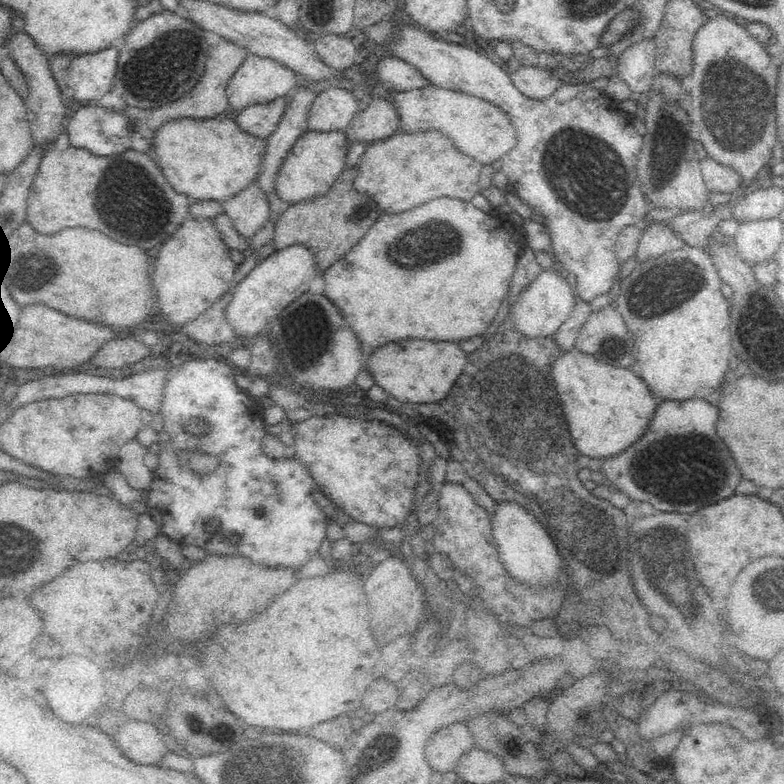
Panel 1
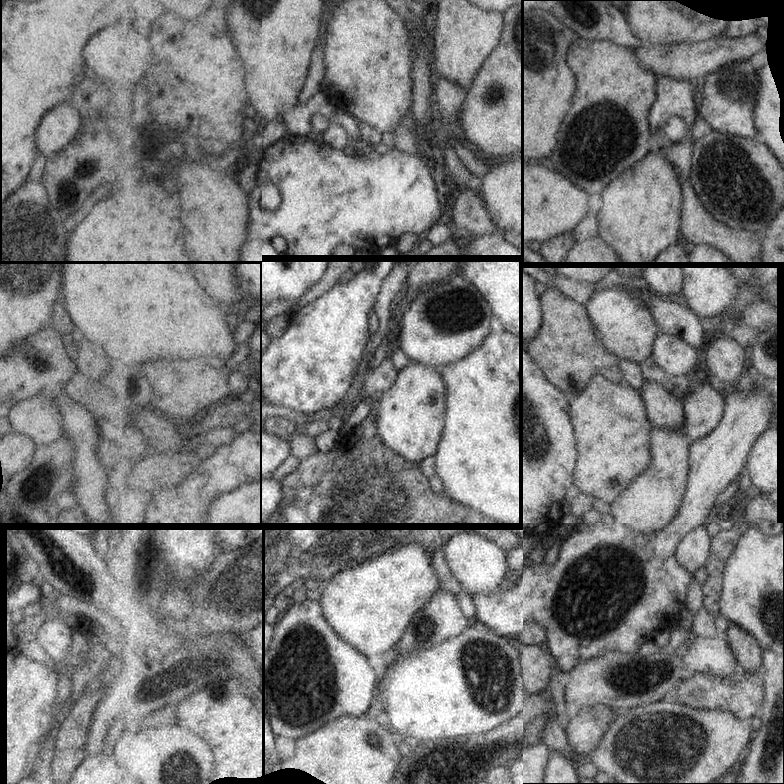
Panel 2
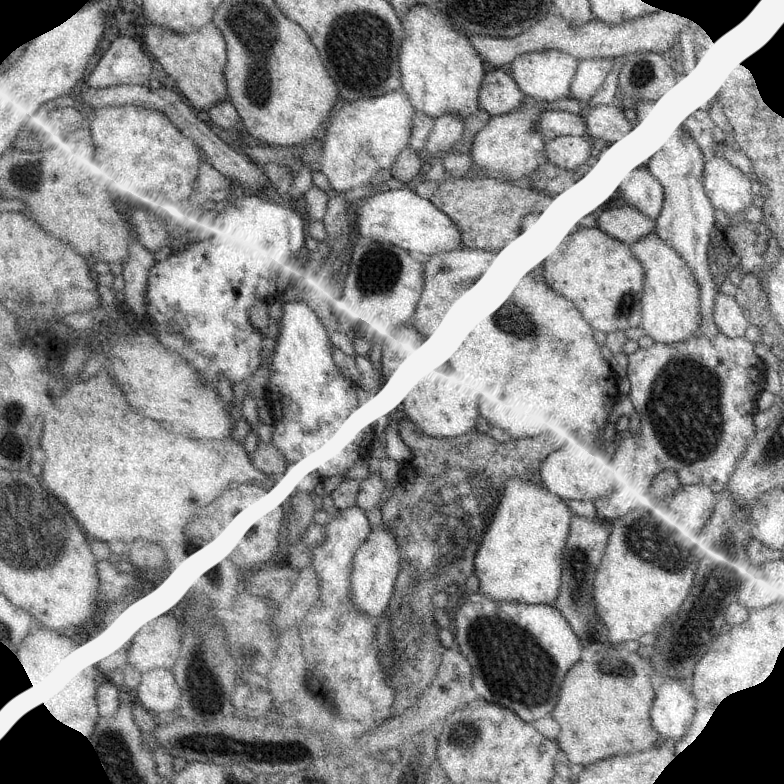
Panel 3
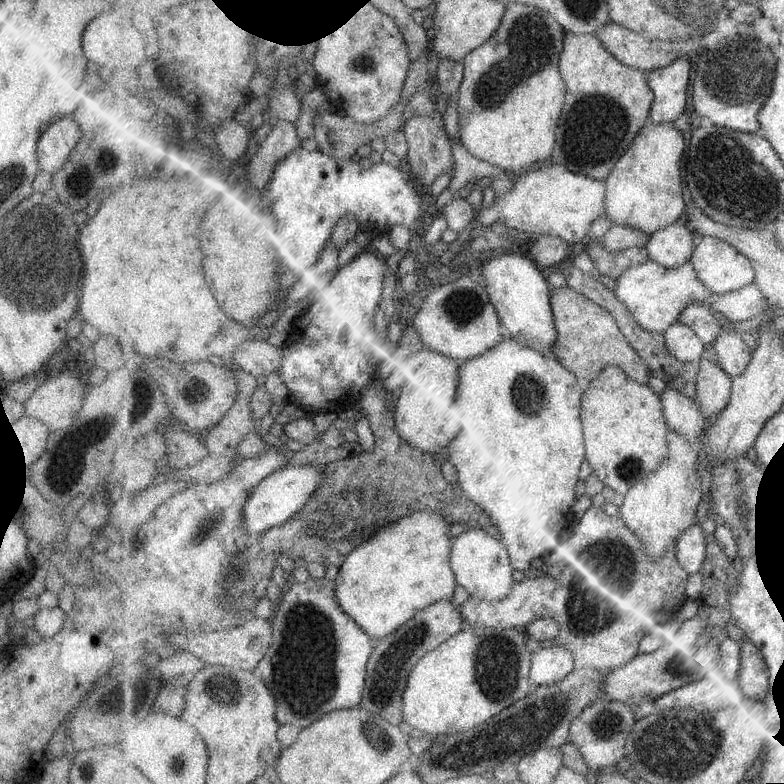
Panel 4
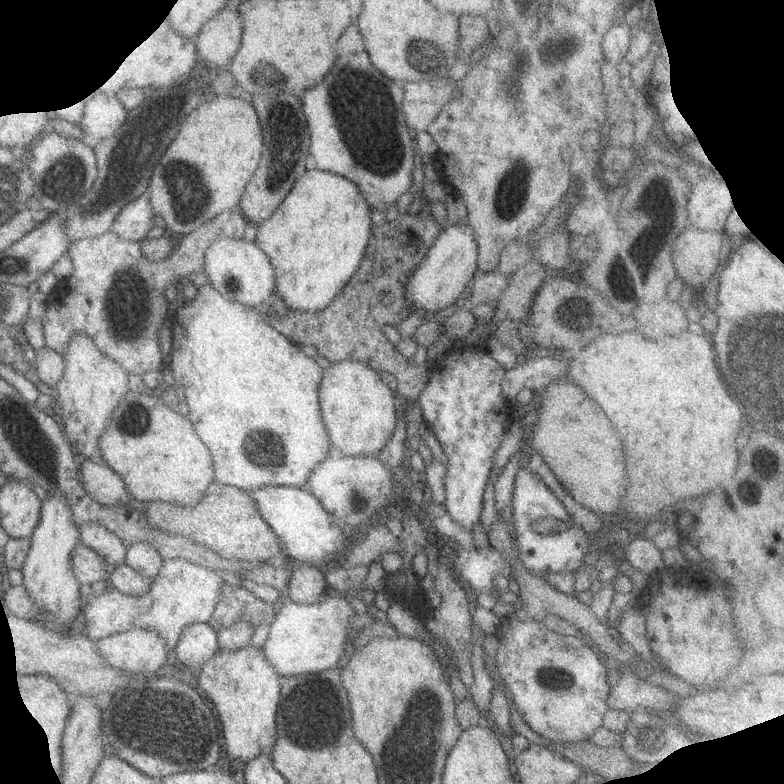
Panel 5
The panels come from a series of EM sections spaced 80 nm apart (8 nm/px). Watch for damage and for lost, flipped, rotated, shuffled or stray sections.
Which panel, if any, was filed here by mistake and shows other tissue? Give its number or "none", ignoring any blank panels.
none

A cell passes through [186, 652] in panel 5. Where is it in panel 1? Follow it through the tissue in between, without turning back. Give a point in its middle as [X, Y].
[261, 118]

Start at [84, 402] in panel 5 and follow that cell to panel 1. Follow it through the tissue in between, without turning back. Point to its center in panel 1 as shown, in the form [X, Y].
[476, 124]

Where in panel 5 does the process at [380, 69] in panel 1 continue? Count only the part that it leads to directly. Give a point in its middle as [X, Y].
[95, 537]

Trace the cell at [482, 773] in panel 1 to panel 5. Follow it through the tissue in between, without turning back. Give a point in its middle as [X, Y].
[711, 199]

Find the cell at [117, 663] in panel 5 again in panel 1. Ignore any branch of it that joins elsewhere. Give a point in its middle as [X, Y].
[259, 78]

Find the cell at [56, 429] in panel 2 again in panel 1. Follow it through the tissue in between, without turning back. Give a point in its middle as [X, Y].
[445, 749]

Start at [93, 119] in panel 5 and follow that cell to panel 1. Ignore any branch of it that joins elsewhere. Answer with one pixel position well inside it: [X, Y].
[758, 238]

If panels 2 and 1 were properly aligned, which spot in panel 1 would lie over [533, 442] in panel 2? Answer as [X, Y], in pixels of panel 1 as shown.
[427, 242]

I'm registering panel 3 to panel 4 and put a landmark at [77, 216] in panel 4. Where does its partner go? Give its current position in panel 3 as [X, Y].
[32, 465]

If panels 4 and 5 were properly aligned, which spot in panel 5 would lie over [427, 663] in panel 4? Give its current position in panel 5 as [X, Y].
[252, 161]

